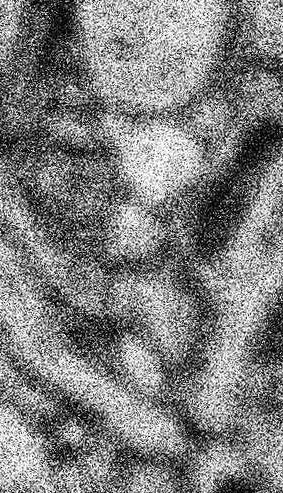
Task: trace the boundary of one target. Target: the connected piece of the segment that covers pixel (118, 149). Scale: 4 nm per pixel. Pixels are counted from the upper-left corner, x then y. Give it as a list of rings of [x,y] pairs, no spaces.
[[[106,110],[96,123],[97,135],[112,157],[121,183],[123,180],[145,204],[173,205],[203,179],[208,167],[208,148],[183,121],[182,124],[166,114],[144,116],[121,110]]]

